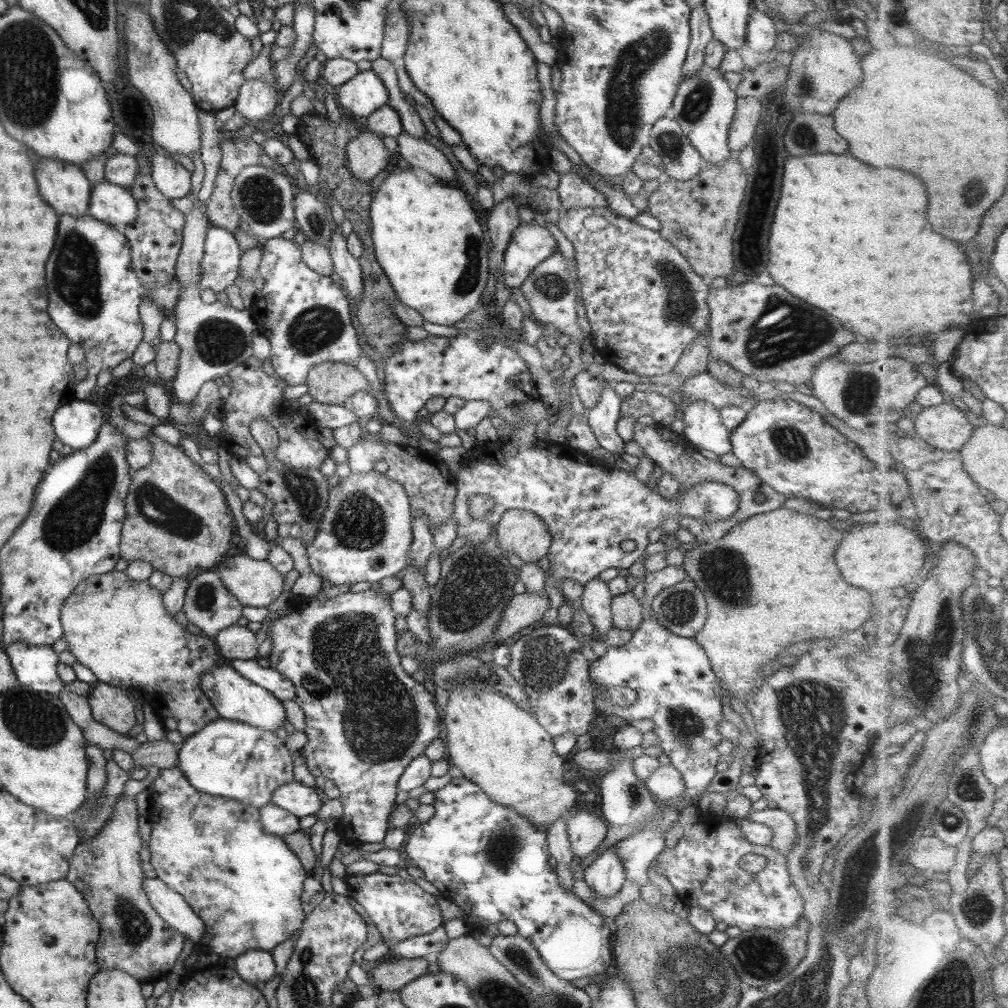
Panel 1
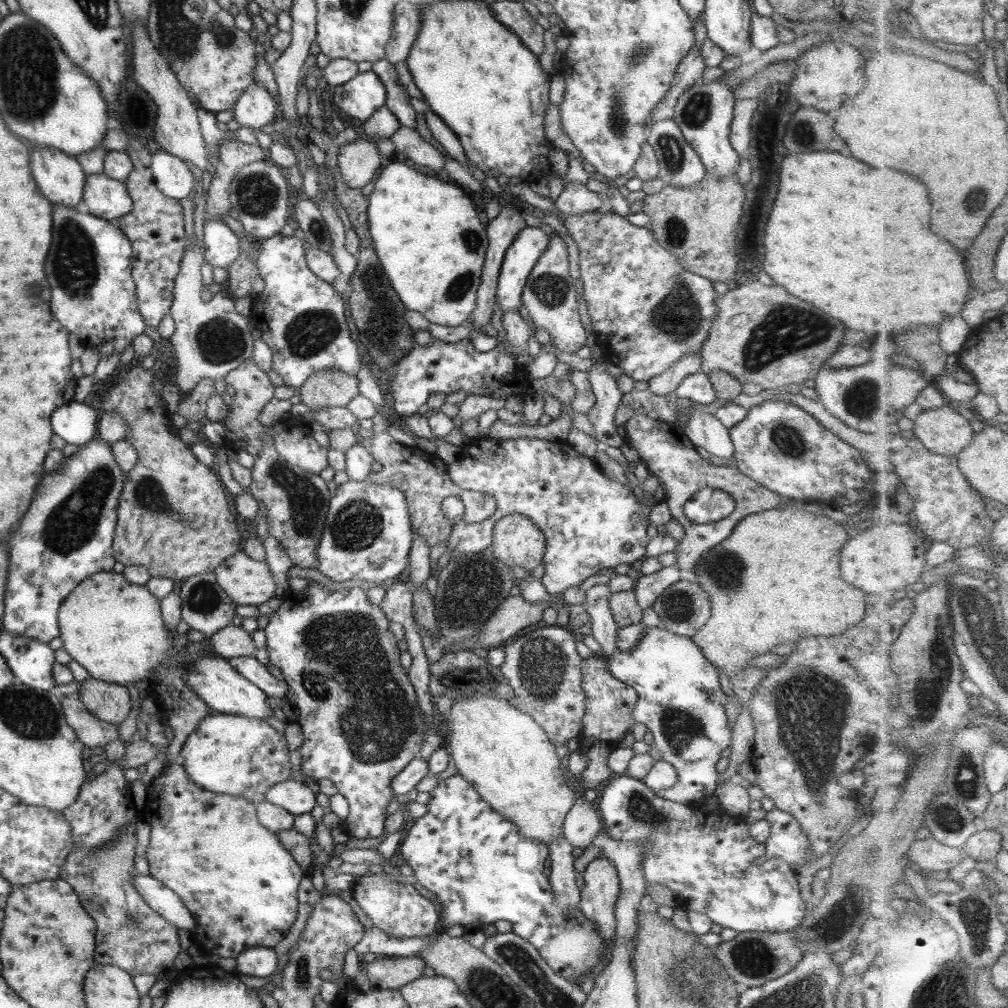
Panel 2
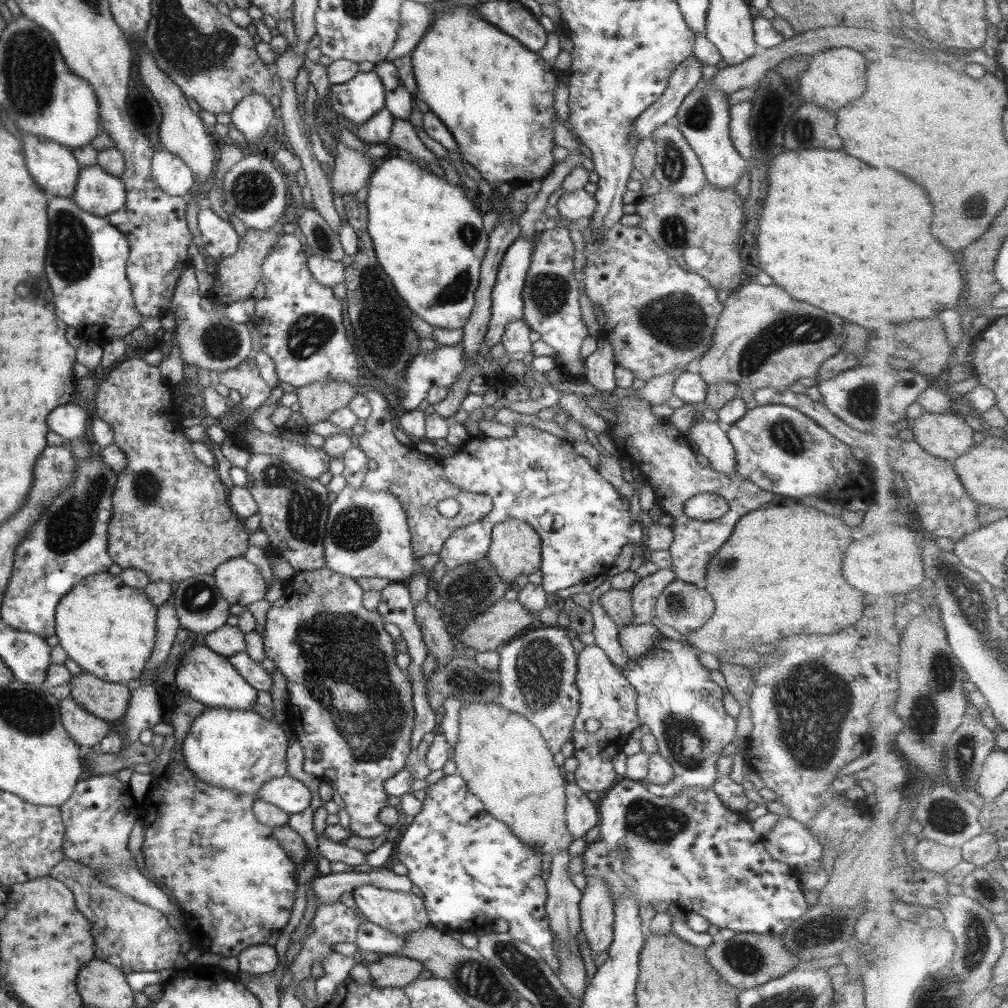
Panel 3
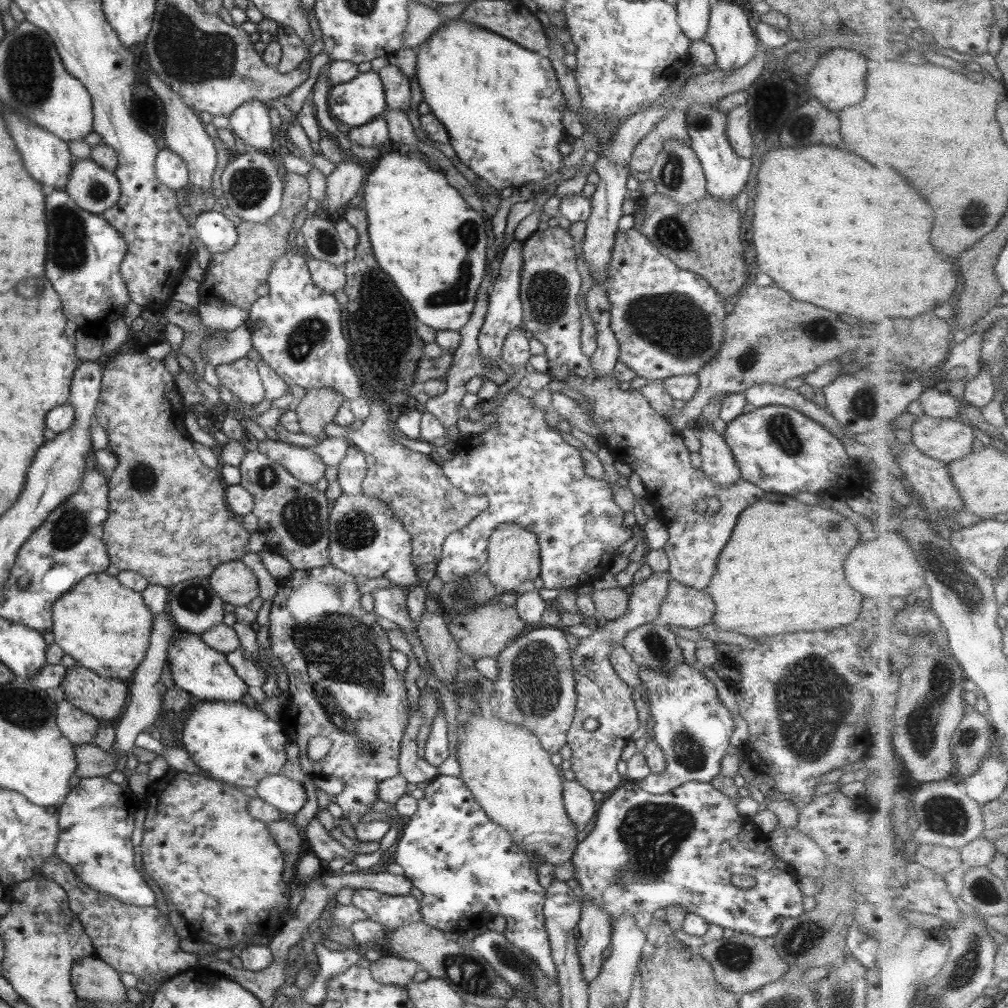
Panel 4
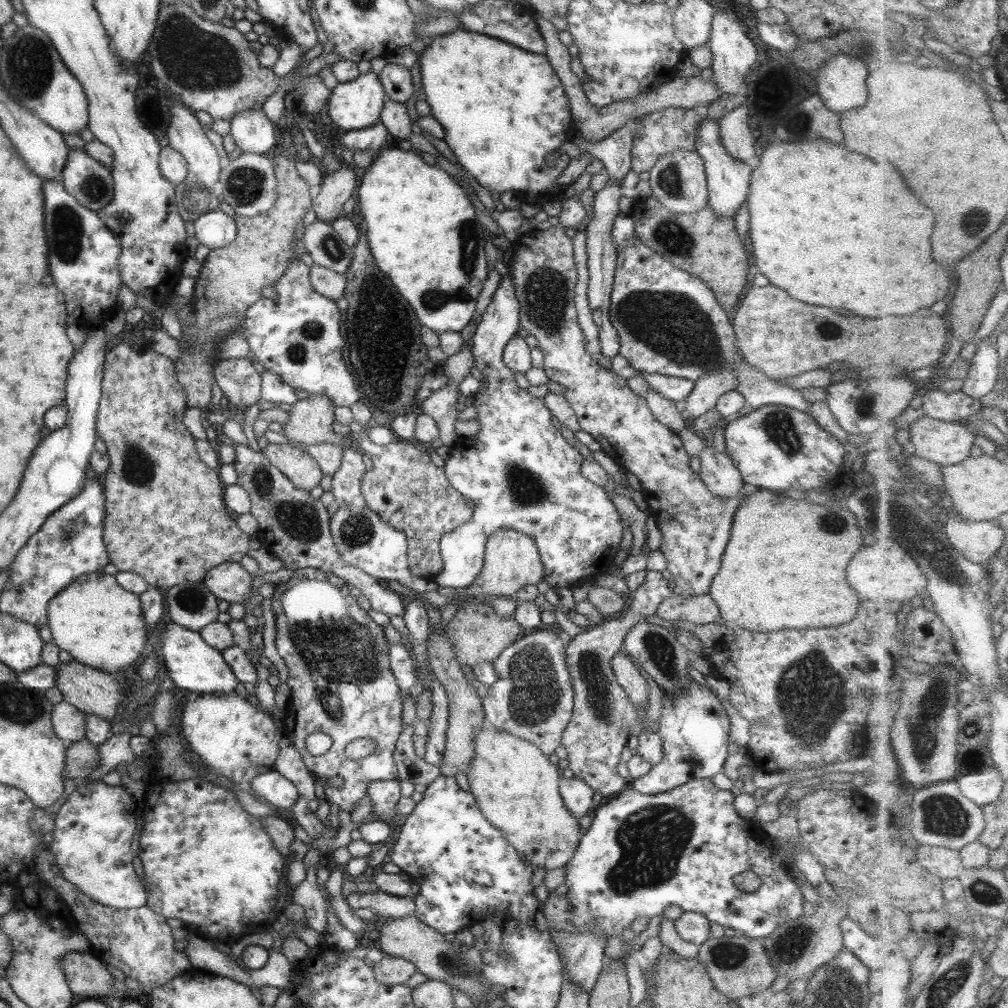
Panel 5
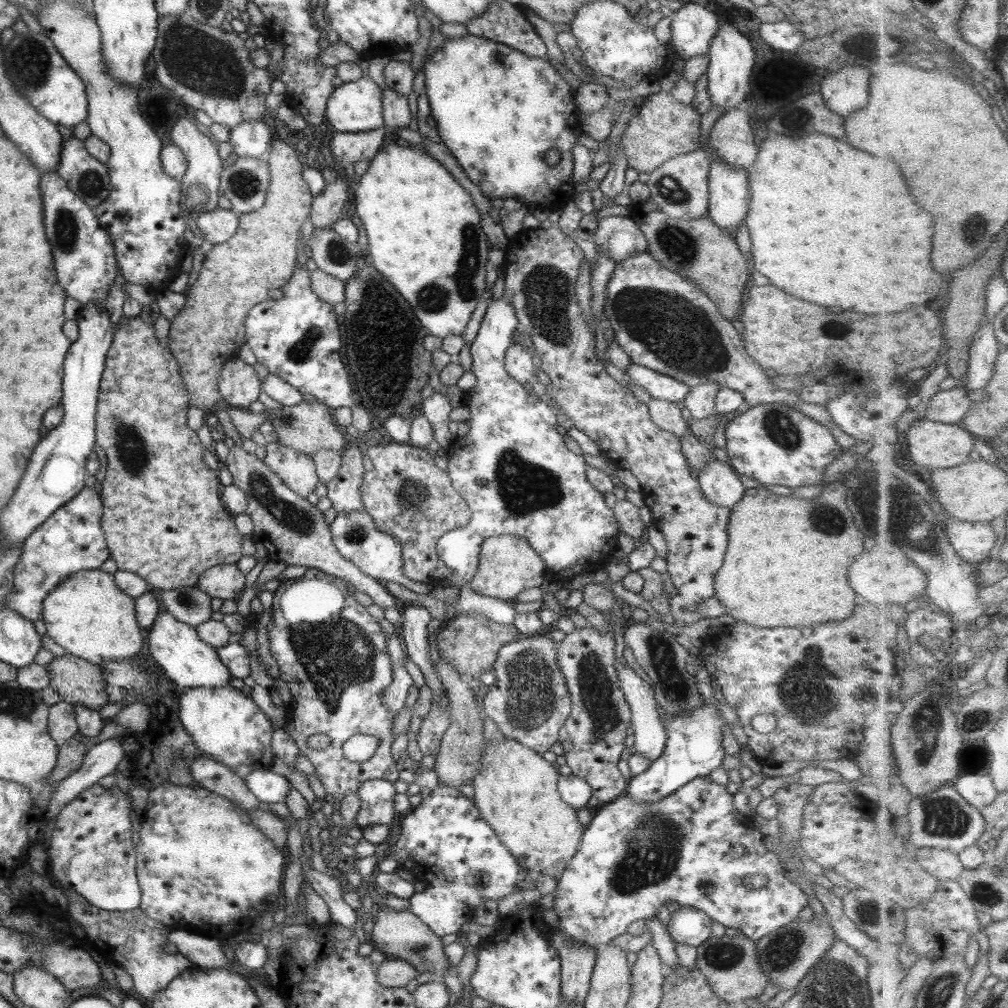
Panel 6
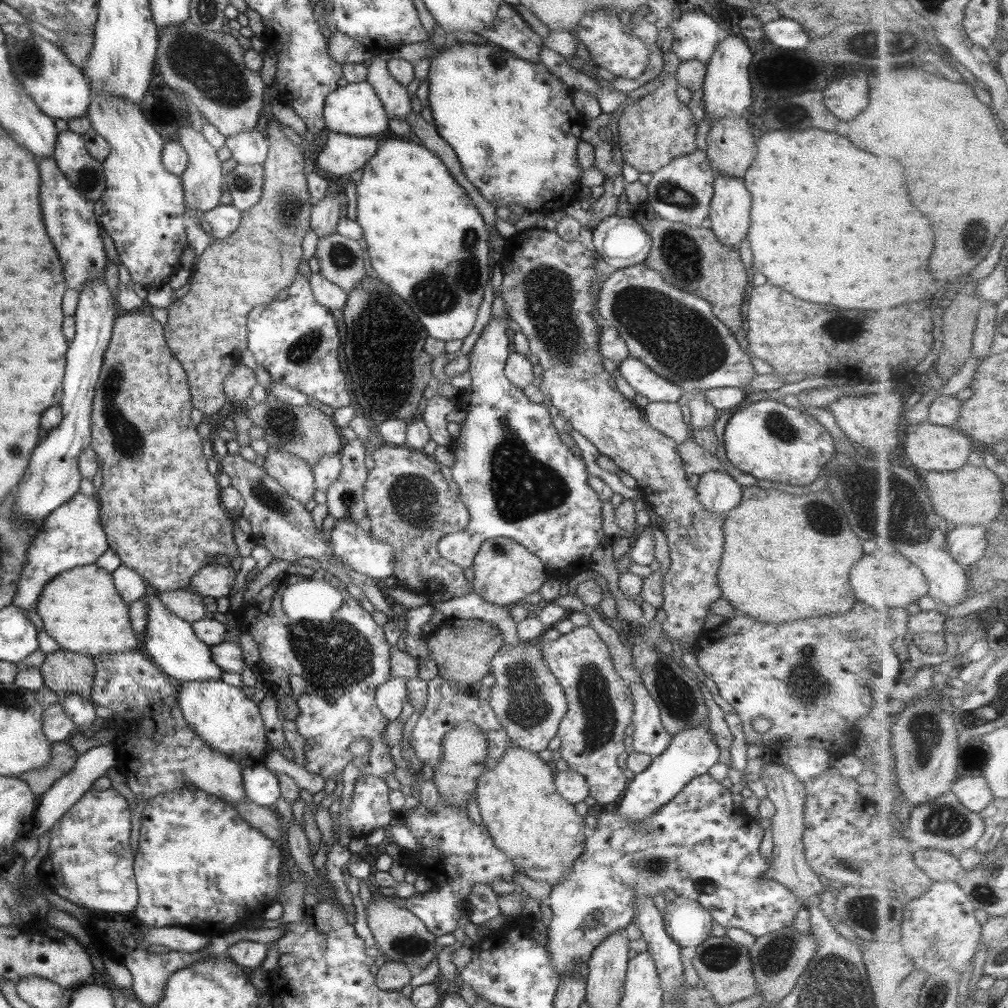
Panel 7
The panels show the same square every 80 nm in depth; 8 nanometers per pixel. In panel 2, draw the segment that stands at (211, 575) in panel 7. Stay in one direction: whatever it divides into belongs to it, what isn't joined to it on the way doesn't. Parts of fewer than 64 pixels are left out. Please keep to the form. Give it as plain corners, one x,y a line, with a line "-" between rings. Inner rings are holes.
241,550
223,560
212,574
233,605
257,607
275,597
275,583
266,564
247,558

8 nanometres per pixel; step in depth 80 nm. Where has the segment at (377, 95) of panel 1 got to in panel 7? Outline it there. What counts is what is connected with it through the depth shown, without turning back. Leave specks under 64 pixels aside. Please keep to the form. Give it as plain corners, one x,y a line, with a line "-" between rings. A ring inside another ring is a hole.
365,82
347,84
329,93
323,106
323,121
324,127
329,129
330,132
351,137
385,135
385,130
388,128
388,119
383,106
381,106
381,102
375,95
373,88

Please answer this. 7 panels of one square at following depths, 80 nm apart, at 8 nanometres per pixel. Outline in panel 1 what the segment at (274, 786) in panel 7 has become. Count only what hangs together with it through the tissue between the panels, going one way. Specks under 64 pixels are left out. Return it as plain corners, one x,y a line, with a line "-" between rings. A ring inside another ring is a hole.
296,781
274,788
270,802
297,818
315,814
322,805
315,789

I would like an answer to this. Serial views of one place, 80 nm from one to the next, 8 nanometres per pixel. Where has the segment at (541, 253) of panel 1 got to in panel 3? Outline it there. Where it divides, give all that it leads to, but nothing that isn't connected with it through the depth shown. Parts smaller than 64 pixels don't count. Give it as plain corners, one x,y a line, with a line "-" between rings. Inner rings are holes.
536,232
524,239
523,237
517,237
513,240
512,244
505,249
500,266
496,272
497,281
493,285
490,292
491,308
490,319
485,329
482,341
485,342
487,348
499,344
502,339
505,327
512,320
520,320
523,313
522,305
522,288
525,282
525,275
529,266
530,250
532,249
533,241
535,240

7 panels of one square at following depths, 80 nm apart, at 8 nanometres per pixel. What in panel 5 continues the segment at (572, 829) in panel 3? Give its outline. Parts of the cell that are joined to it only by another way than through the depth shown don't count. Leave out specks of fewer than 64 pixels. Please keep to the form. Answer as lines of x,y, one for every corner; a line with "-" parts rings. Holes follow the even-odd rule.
561,778
558,782
558,793
565,808
578,820
581,816
593,811
595,803
591,800
592,788
576,778

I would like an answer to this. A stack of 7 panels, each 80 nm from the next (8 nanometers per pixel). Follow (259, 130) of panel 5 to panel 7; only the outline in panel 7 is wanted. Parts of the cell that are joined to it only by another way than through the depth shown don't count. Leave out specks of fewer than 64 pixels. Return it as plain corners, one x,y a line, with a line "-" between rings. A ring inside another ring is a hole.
243,130
239,135
228,137
225,147
229,149
231,158
241,166
262,164
267,157
267,140
257,130

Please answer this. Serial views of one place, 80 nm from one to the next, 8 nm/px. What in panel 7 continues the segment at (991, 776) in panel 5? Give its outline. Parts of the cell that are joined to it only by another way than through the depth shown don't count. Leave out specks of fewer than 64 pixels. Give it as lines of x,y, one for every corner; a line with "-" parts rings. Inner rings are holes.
984,776
959,777
952,785
952,791
969,810
979,813
995,800
993,791

